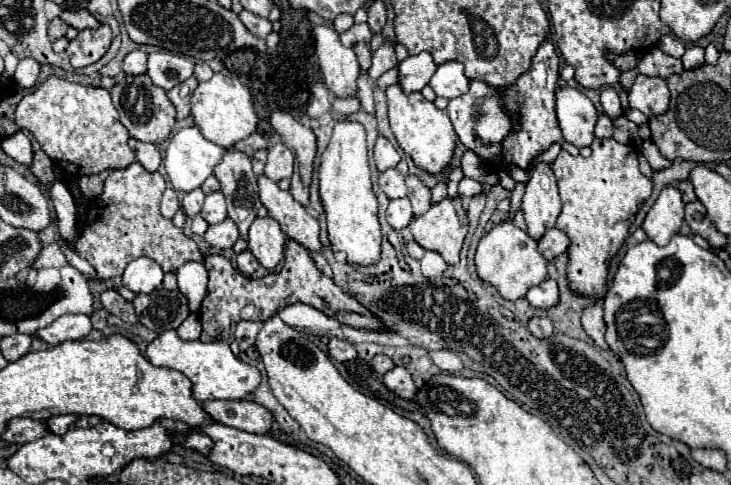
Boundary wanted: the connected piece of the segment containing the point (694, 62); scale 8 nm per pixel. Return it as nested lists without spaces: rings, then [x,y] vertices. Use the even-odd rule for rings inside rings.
[[[691,46],[685,50],[685,54],[681,56],[681,62],[683,62],[683,68],[685,70],[693,70],[697,66],[701,66],[705,60],[703,60],[703,48],[701,46]]]

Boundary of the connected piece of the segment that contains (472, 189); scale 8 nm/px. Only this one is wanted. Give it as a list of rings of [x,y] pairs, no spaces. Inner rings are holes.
[[[463,178],[463,180],[459,182],[459,194],[465,194],[465,196],[475,196],[475,194],[481,194],[481,192],[485,192],[485,190],[487,190],[485,184],[475,182],[475,180],[471,180],[471,178]]]

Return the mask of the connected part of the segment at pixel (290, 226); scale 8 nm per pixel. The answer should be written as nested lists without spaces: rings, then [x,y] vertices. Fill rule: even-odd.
[[[265,174],[257,176],[259,184],[259,200],[269,212],[269,218],[277,220],[283,234],[287,238],[297,240],[309,250],[321,250],[319,242],[319,222],[307,214],[307,210],[293,200],[291,192],[281,190],[273,180],[269,180]]]

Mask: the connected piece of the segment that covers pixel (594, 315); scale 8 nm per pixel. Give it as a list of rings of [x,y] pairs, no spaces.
[[[593,304],[589,308],[585,308],[583,316],[581,316],[581,322],[583,322],[583,328],[585,332],[593,338],[595,346],[603,348],[603,350],[609,350],[607,342],[605,342],[605,320],[603,320],[603,308],[599,304]]]

